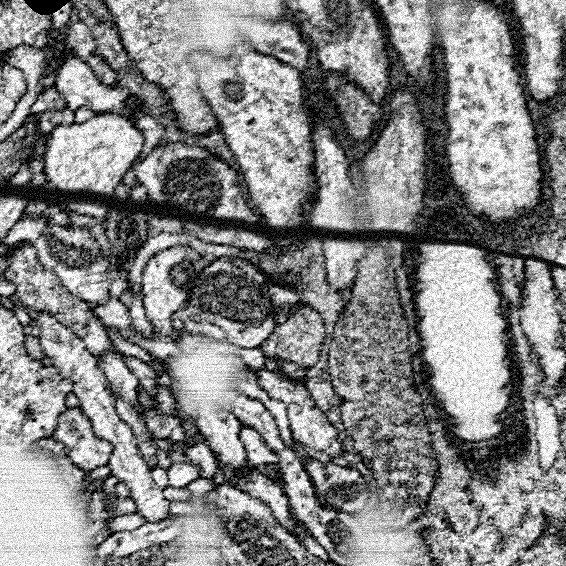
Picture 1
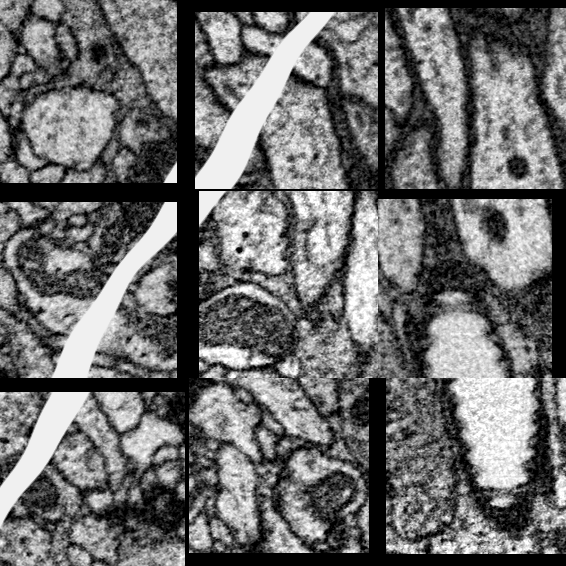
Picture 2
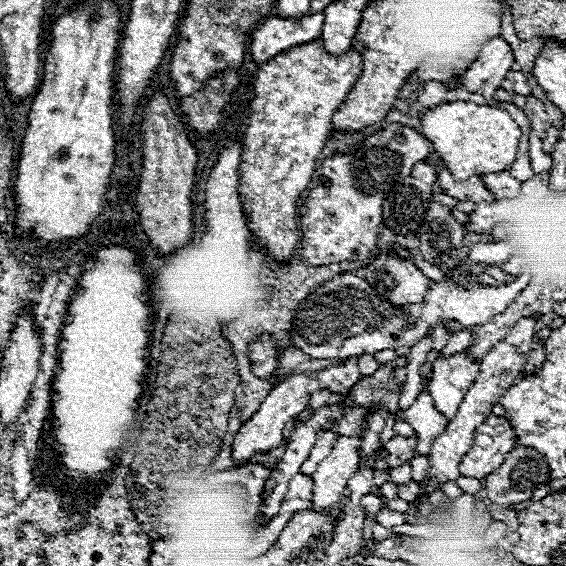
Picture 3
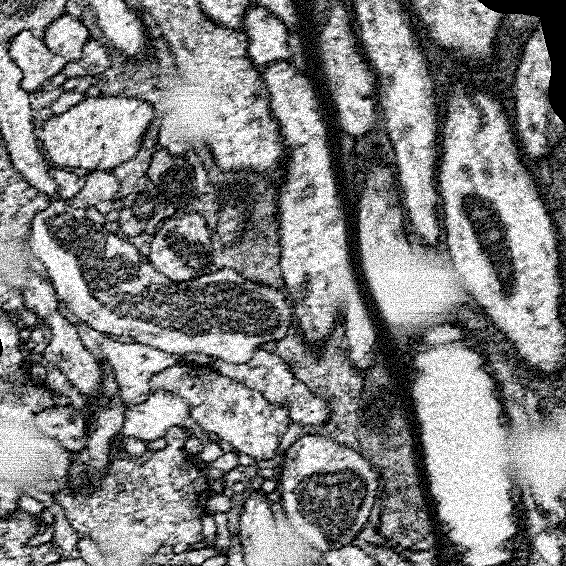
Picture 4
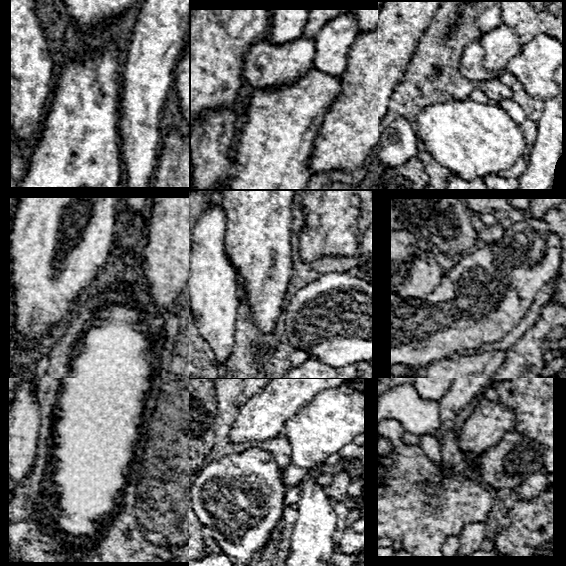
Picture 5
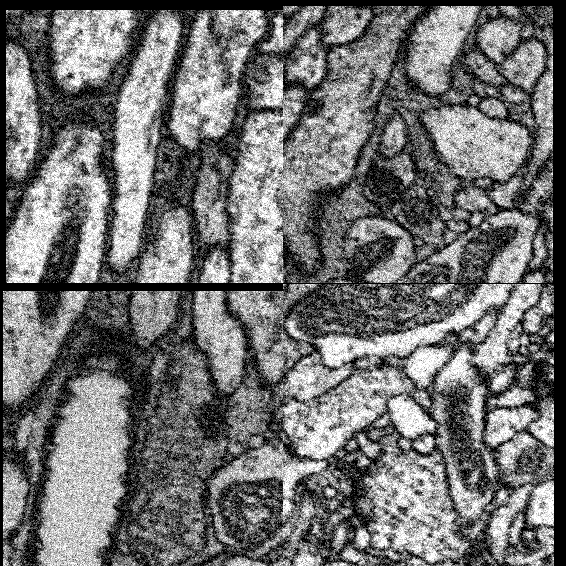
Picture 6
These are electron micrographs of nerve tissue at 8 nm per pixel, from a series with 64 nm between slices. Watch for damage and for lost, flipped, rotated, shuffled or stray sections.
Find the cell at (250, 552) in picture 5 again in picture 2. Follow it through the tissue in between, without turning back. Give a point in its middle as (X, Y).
(318, 490)

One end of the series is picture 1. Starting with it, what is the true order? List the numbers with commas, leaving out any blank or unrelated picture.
1, 3, 2, 5, 4, 6

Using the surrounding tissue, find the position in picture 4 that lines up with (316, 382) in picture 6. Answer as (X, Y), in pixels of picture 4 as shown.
(255, 378)

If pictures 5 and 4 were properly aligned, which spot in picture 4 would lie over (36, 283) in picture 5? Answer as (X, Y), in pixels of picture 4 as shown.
(525, 278)

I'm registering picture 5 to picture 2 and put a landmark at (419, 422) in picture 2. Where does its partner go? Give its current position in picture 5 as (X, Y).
(176, 420)

